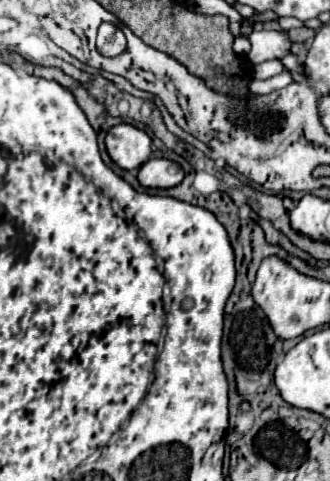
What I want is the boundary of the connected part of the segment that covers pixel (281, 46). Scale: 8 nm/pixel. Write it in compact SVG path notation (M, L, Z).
M260 30L260 32L252 32L248 36L252 50L248 54L248 58L252 60L252 64L260 64L272 58L284 58L290 52L290 38L284 30L276 32L276 30Z

